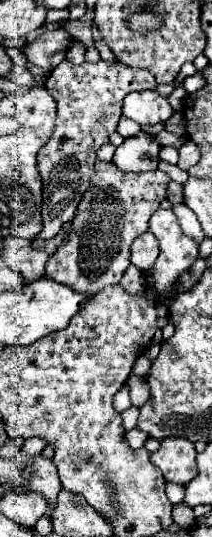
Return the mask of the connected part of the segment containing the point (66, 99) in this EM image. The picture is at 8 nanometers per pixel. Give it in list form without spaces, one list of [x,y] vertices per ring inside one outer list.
[[[64,59],[62,65],[50,71],[44,87],[58,103],[52,137],[38,153],[38,171],[44,185],[44,229],[38,237],[50,239],[76,215],[76,207],[88,191],[92,175],[96,173],[96,151],[110,141],[110,133],[118,127],[124,97],[132,91],[156,89],[156,81],[148,69],[134,69],[120,61],[108,63],[100,59],[98,63],[86,61],[82,65],[74,65]]]

